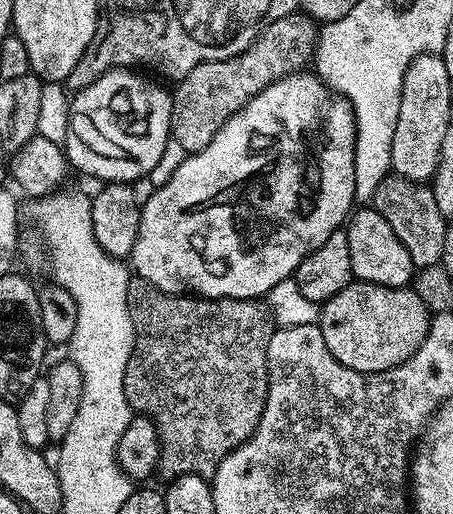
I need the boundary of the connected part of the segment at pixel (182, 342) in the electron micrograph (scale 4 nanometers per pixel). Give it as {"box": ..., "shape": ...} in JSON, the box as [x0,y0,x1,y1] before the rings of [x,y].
{"box":[125,275,273,478],"shape":[[[132,275],[127,287],[129,302],[129,318],[133,318],[135,345],[129,358],[129,366],[125,366],[125,398],[129,398],[132,413],[151,417],[155,421],[155,429],[159,435],[159,467],[167,478],[177,476],[202,476],[210,478],[215,475],[217,466],[233,449],[241,446],[255,433],[263,406],[267,401],[267,347],[273,331],[269,313],[262,303],[255,300],[208,300],[194,294],[166,292],[153,286],[148,280]]]}

